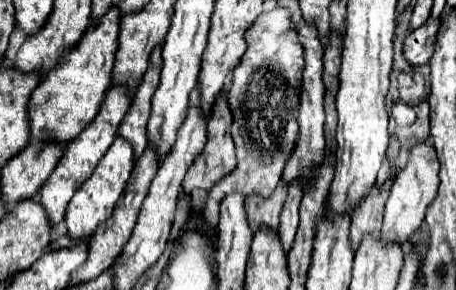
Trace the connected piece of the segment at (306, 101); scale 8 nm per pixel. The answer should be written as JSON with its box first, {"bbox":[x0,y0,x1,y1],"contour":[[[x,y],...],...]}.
{"bbox":[283,23,325,183],"contour":[[[307,23],[303,27],[299,27],[299,41],[303,45],[303,57],[305,57],[305,69],[303,69],[303,85],[301,85],[301,105],[299,105],[299,139],[289,155],[289,161],[285,165],[283,171],[283,179],[285,183],[291,183],[293,179],[303,177],[303,181],[307,181],[311,177],[311,167],[323,161],[323,149],[325,149],[325,139],[323,139],[323,121],[325,121],[325,113],[323,113],[323,93],[325,93],[325,85],[323,85],[323,45],[317,37],[317,27]]]}

